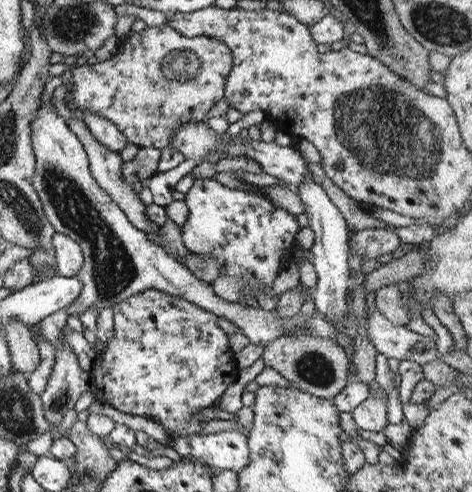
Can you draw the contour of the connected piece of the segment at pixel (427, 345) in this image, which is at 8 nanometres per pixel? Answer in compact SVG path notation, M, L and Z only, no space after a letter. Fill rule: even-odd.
M60 76L46 79L40 93L40 105L34 111L34 118L30 123L30 138L36 157L32 186L55 233L62 233L74 239L82 248L84 256L84 263L76 273L76 278L83 284L80 296L72 304L56 310L39 323L42 337L55 348L62 346L61 331L67 325L66 319L70 315L79 316L88 309L100 313L132 295L154 289L194 303L197 307L216 314L216 317L222 316L232 320L254 345L265 346L274 341L274 338L286 335L286 330L289 333L304 332L328 339L334 339L338 332L342 332L346 336L352 335L354 339L365 329L366 336L374 344L377 353L383 353L393 364L399 360L434 361L437 358L438 350L434 338L408 330L406 326L390 323L377 309L370 311L368 317L364 317L366 321L360 321L360 317L350 312L346 315L344 323L334 323L322 317L316 310L311 314L299 312L284 319L273 310L243 307L238 302L226 302L217 297L212 286L200 281L188 267L184 267L174 256L168 254L160 244L152 242L144 231L134 227L106 191L97 185L92 178L82 142L54 108L52 93L62 84ZM358 322L364 322L364 325L358 325Z

